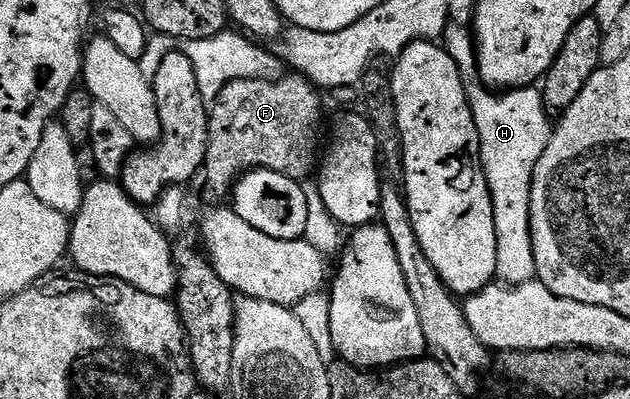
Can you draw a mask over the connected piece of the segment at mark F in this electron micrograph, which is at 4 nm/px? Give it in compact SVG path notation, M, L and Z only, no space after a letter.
M281 76L275 80L271 78L243 78L242 80L234 80L230 84L226 84L226 88L222 88L222 92L217 96L215 102L211 103L208 116L208 147L206 148L206 156L204 157L202 178L205 178L205 180L208 181L208 186L214 193L226 193L225 195L227 195L229 191L235 187L239 179L243 178L248 171L257 168L262 170L273 170L279 174L285 174L287 178L294 178L297 180L304 180L304 177L306 177L311 170L313 173L313 171L317 169L318 155L322 150L322 142L320 146L320 125L324 122L324 102L320 99L321 91L317 89L309 79L303 76L292 77L296 78Z

